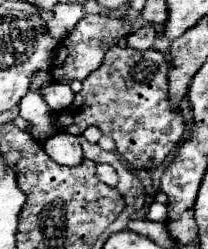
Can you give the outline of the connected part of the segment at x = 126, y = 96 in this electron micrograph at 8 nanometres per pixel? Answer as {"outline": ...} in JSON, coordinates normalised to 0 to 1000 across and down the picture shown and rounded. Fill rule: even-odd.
{"outline":[[[543,185],[486,257],[409,329],[399,361],[361,378],[351,418],[264,458],[264,530],[332,530],[380,546],[409,514],[466,506],[534,546],[563,610],[639,675],[755,675],[822,618],[889,522],[861,442],[822,442],[803,410],[803,289],[813,257],[755,201],[649,201]]]}

